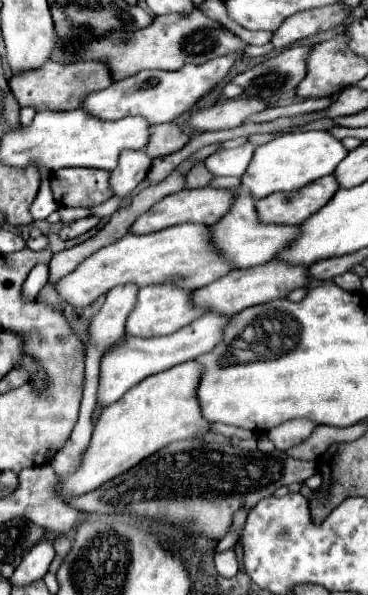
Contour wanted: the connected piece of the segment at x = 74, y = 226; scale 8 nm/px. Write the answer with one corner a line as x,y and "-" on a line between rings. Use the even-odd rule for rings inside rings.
88,216
88,218
82,218
82,220
76,220
76,222
72,222
72,224
64,224
62,228
60,228
60,238
62,240
70,240
70,238
78,238
80,234
84,234
84,232
88,232
88,230
92,230
94,226
98,226
98,222
100,222
100,218
96,218
96,216

